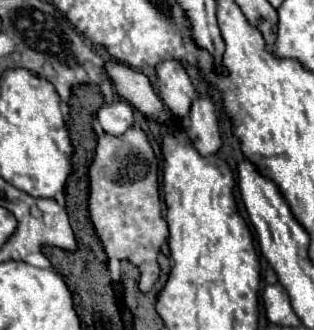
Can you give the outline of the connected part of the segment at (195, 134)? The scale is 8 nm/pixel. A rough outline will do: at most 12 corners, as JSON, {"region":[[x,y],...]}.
{"region":[[198,96],[190,106],[188,136],[202,156],[222,140],[214,104]]}

